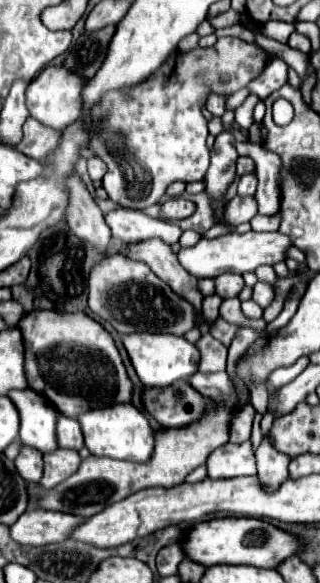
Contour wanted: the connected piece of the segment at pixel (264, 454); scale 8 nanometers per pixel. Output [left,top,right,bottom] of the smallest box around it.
[257,435,291,485]

